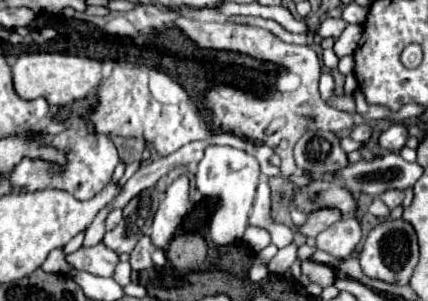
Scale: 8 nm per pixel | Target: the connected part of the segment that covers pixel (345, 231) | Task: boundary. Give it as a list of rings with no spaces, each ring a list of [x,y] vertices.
[[[352,217],[352,219],[336,221],[326,231],[322,231],[316,237],[316,247],[320,251],[330,253],[330,255],[346,257],[346,255],[350,255],[358,247],[360,239],[362,239],[360,223]]]

